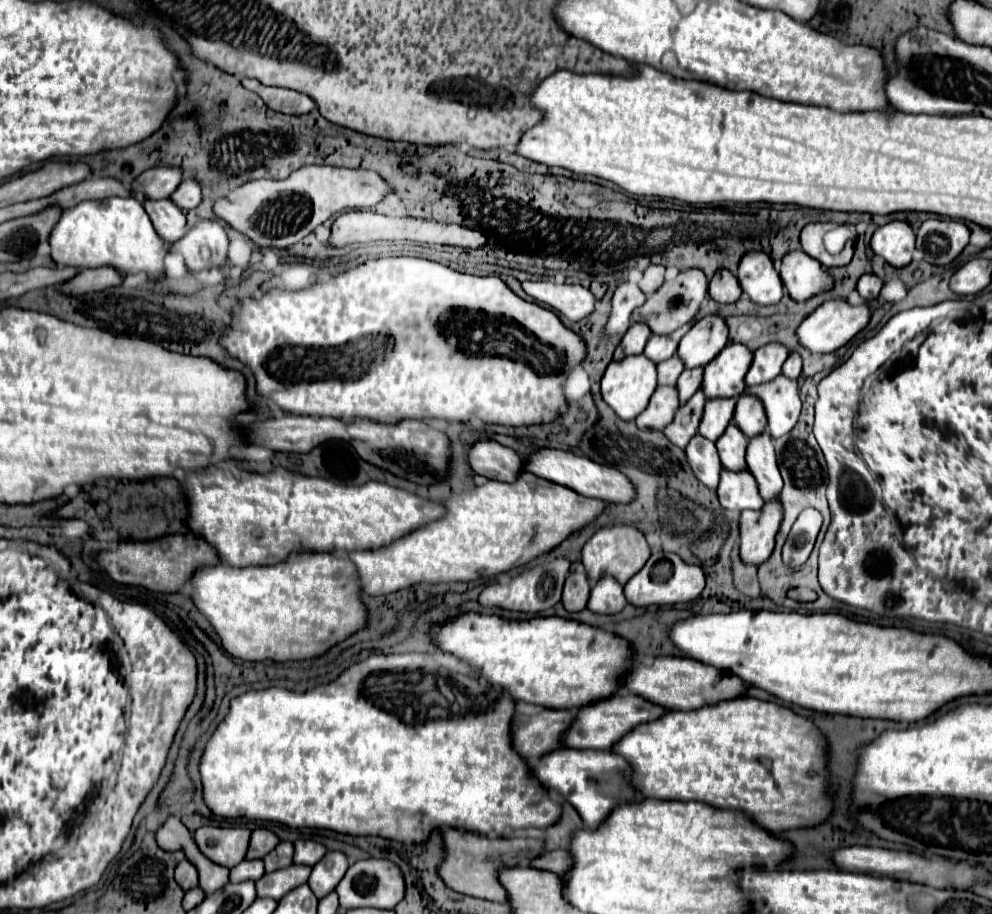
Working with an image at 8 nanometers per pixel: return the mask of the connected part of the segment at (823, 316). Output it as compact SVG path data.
M829 300L829 302L823 302L813 314L809 314L801 322L797 336L799 336L799 342L811 352L823 352L823 354L835 352L837 348L845 346L855 334L859 334L869 324L869 318L871 318L871 310L867 304L853 306L845 300Z

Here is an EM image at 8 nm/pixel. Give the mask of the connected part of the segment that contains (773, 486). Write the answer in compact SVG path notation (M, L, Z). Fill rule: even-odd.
M767 432L749 440L747 468L755 476L755 480L759 484L759 492L765 502L769 502L773 496L781 494L783 480L779 474L775 450L773 450L773 438L769 438Z

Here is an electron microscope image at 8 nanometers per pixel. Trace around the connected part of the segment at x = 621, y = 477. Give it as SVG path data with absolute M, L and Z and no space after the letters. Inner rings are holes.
M551 448L537 450L533 456L527 458L525 470L533 472L539 478L545 478L549 482L567 486L589 498L601 498L605 502L619 502L619 504L633 502L633 482L629 482L629 478L625 478L625 474L621 474L619 470L613 470L611 466L597 464L585 456L577 456L567 450L551 450Z

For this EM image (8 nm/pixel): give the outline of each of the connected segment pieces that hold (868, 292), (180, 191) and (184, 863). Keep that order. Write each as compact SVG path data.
M865 274L857 282L857 290L863 300L875 300L883 288L883 280L875 274Z
M183 180L181 186L177 186L177 190L169 196L169 200L177 204L181 210L197 208L201 202L201 188L195 180Z
M181 860L175 868L175 882L183 890L191 890L197 886L197 868L189 860Z

